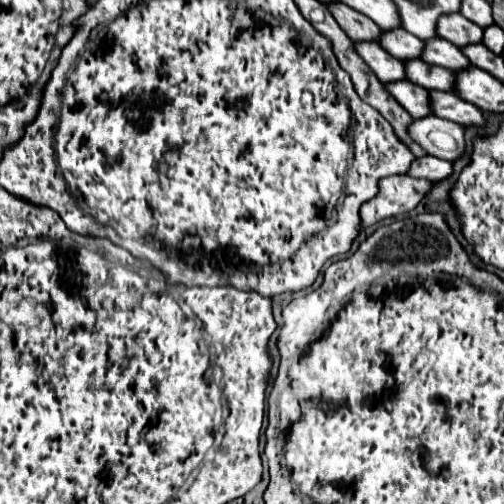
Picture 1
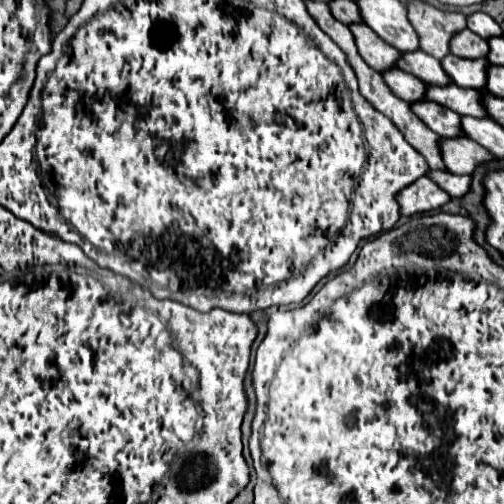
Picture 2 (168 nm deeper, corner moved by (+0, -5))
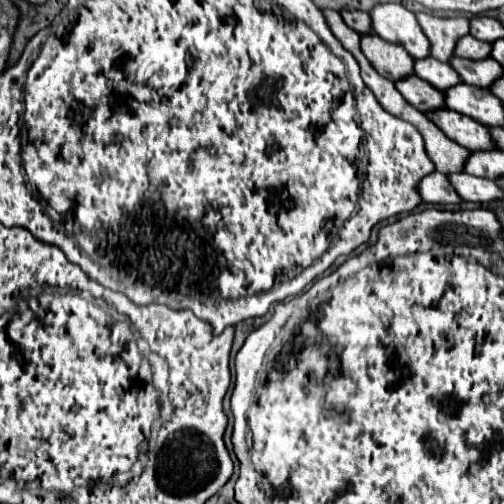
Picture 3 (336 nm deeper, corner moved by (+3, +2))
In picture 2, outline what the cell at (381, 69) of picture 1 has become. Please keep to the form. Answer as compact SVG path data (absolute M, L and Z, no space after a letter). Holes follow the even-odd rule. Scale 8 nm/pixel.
M392 68L392 72L382 72L382 78L388 84L388 88L408 104L424 98L424 82L400 68Z

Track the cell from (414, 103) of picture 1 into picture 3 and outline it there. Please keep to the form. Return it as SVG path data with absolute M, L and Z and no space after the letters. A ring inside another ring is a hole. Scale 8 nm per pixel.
M439 109L433 113L427 113L431 121L453 141L467 147L469 151L489 151L495 149L495 141L489 133L489 127L473 121L471 117L465 117L461 113L455 113L451 109Z

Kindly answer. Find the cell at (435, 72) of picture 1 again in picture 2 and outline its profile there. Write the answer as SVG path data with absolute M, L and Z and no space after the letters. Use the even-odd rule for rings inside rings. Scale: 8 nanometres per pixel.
M454 82L448 84L446 88L430 88L426 84L426 100L434 100L460 116L486 116L486 110L482 108L480 92L474 88L458 88Z

